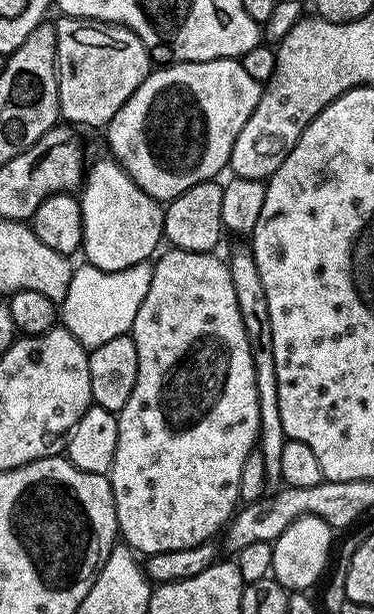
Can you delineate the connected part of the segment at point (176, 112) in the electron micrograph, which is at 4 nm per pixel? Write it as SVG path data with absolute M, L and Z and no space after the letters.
M215 58L205 62L164 64L161 70L153 69L148 73L146 80L142 80L140 87L130 96L130 100L126 100L126 104L122 104L122 108L108 123L106 133L108 133L108 146L112 149L109 150L111 157L115 158L117 164L126 171L130 180L134 180L134 184L138 184L138 188L142 188L142 192L146 192L161 204L167 204L173 198L182 196L182 192L186 192L186 188L194 188L194 184L213 181L217 177L216 173L228 166L230 152L234 148L234 140L238 140L238 132L242 132L242 124L246 124L246 120L250 120L250 112L254 112L261 93L261 83L256 82L254 76L248 75L246 68L242 68L242 64L235 58Z

